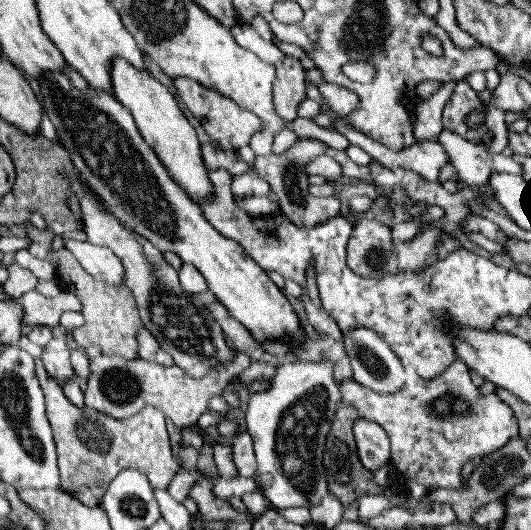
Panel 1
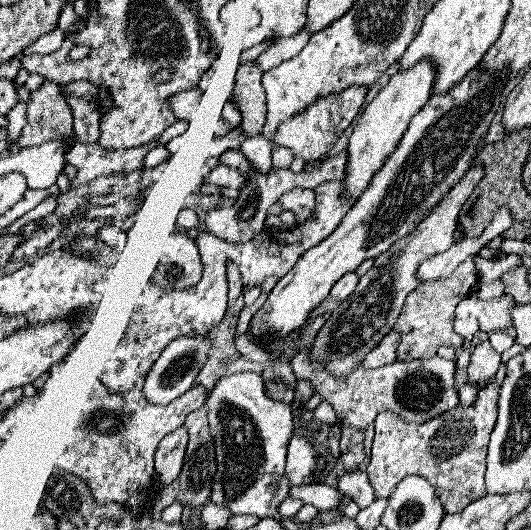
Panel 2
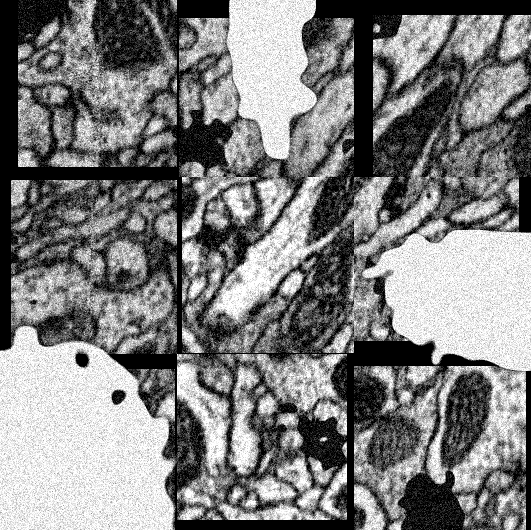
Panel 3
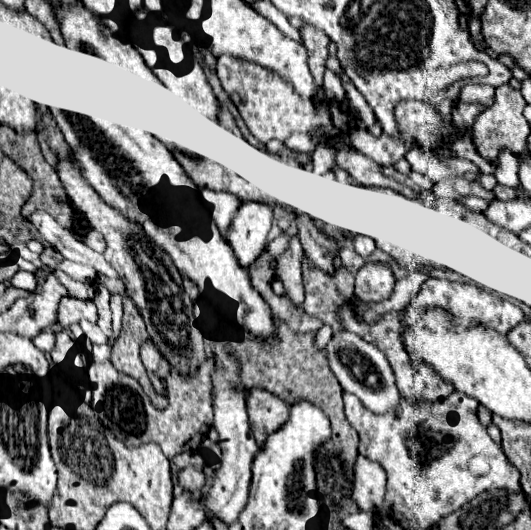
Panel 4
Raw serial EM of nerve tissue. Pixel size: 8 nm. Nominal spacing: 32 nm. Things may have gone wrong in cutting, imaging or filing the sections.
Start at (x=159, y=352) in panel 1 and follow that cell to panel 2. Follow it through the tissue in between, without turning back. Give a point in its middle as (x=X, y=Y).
(x=385, y=354)

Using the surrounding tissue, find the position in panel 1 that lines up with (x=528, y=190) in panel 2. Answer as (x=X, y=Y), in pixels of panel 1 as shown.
(x=9, y=188)

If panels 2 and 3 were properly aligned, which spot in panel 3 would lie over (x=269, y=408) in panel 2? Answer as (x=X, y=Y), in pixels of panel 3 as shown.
(x=209, y=397)

